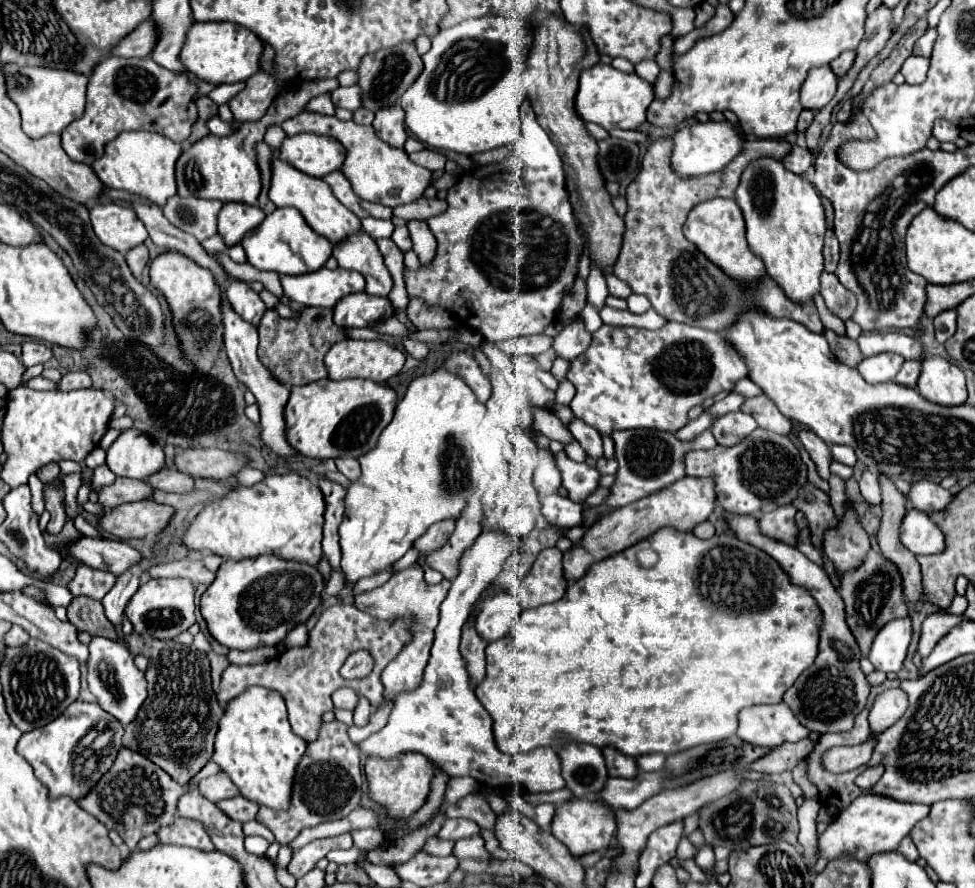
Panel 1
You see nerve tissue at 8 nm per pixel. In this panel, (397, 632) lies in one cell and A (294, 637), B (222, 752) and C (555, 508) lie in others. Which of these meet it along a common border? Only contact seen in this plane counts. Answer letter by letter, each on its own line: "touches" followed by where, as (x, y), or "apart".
A: touches (299, 647)
B: touches (284, 703)
C: apart

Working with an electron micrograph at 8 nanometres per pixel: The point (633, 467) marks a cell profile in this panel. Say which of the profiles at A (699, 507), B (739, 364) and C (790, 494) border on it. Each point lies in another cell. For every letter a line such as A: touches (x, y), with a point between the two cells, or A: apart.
A: touches (650, 495)
B: touches (642, 428)
C: touches (694, 449)

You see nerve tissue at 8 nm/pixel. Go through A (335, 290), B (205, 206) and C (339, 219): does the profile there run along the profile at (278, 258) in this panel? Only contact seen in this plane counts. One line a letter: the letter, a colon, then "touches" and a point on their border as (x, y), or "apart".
A: touches (302, 273)
B: apart
C: touches (307, 223)

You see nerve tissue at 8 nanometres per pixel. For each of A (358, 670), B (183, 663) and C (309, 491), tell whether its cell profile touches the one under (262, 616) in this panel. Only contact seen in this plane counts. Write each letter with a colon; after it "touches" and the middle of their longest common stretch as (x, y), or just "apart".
A: apart
B: apart
C: touches (274, 555)

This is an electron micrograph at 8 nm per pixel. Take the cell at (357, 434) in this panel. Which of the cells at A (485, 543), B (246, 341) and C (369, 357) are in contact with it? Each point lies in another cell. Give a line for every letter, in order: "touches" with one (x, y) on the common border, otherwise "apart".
A: apart
B: touches (285, 424)
C: touches (357, 377)

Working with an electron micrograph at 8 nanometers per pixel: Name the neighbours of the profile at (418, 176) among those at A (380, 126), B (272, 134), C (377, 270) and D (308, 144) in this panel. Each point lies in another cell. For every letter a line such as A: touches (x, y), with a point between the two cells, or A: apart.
A: touches (384, 141)
B: touches (283, 130)
C: apart
D: touches (325, 135)

